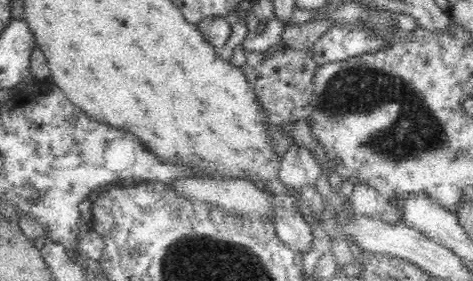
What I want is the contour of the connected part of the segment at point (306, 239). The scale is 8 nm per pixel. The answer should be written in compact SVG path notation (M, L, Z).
M282 192L281 195L273 197L273 206L277 210L277 219L271 219L271 221L274 221L279 238L293 251L309 253L313 249L315 236L311 226L301 215L296 215L293 198Z

